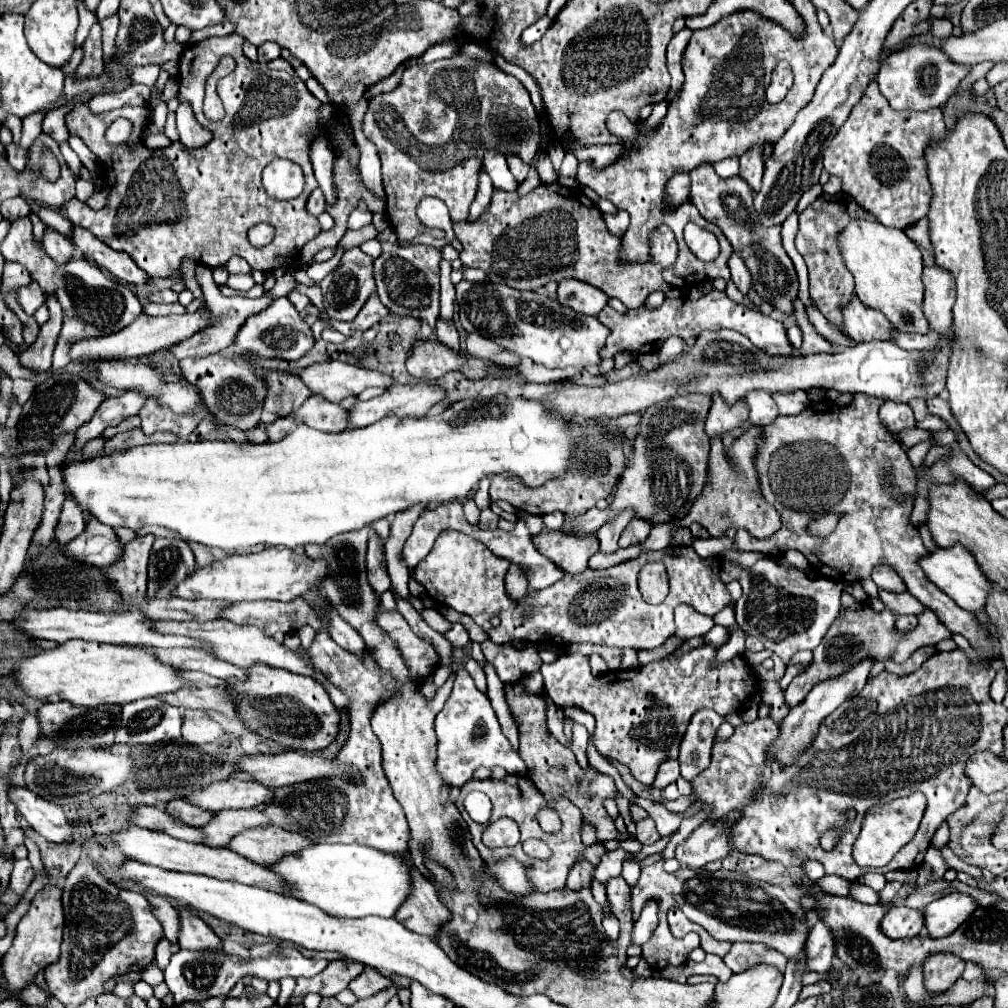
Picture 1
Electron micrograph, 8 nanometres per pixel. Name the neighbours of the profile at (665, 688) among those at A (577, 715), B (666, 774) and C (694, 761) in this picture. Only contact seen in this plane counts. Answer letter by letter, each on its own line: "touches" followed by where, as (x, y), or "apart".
A: touches (585, 711)
B: touches (659, 766)
C: touches (690, 721)

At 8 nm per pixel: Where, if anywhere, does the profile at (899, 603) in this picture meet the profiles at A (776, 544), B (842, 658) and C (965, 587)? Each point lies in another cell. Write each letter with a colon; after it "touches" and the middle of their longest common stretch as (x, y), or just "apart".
A: touches (915, 597)
B: touches (891, 611)
C: apart

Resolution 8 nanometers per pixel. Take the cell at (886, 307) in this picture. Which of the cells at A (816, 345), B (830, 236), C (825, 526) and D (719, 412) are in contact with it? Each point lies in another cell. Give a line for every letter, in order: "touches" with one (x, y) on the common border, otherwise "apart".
A: apart
B: touches (843, 256)
C: apart
D: apart

